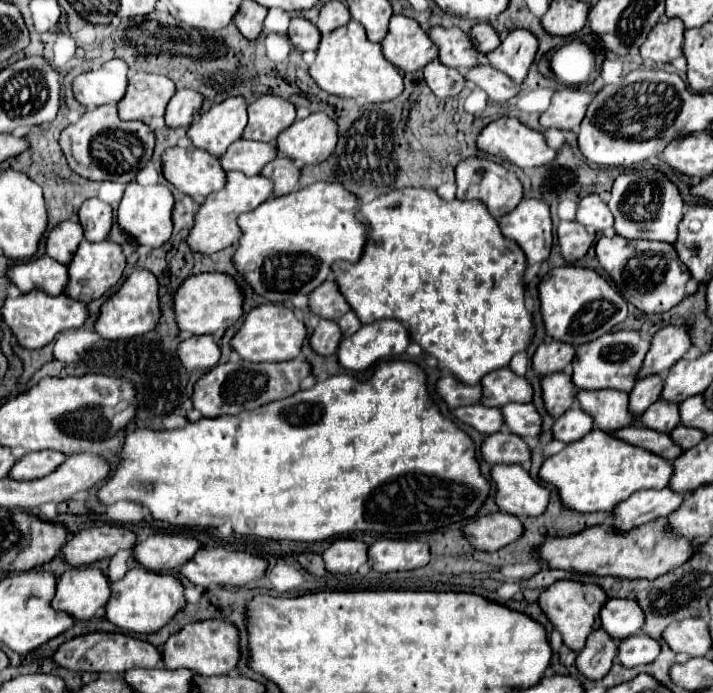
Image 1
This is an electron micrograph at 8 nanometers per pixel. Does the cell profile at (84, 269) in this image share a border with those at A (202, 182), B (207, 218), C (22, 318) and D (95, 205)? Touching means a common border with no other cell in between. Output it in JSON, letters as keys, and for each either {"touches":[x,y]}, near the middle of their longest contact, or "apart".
{"A":"apart","B":"apart","C":{"touches":[73,298]},"D":{"touches":[95,241]}}

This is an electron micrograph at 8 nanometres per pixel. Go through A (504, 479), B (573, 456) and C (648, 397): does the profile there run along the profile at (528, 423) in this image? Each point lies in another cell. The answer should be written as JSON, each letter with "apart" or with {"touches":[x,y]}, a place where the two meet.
{"A":"apart","B":"apart","C":"apart"}

